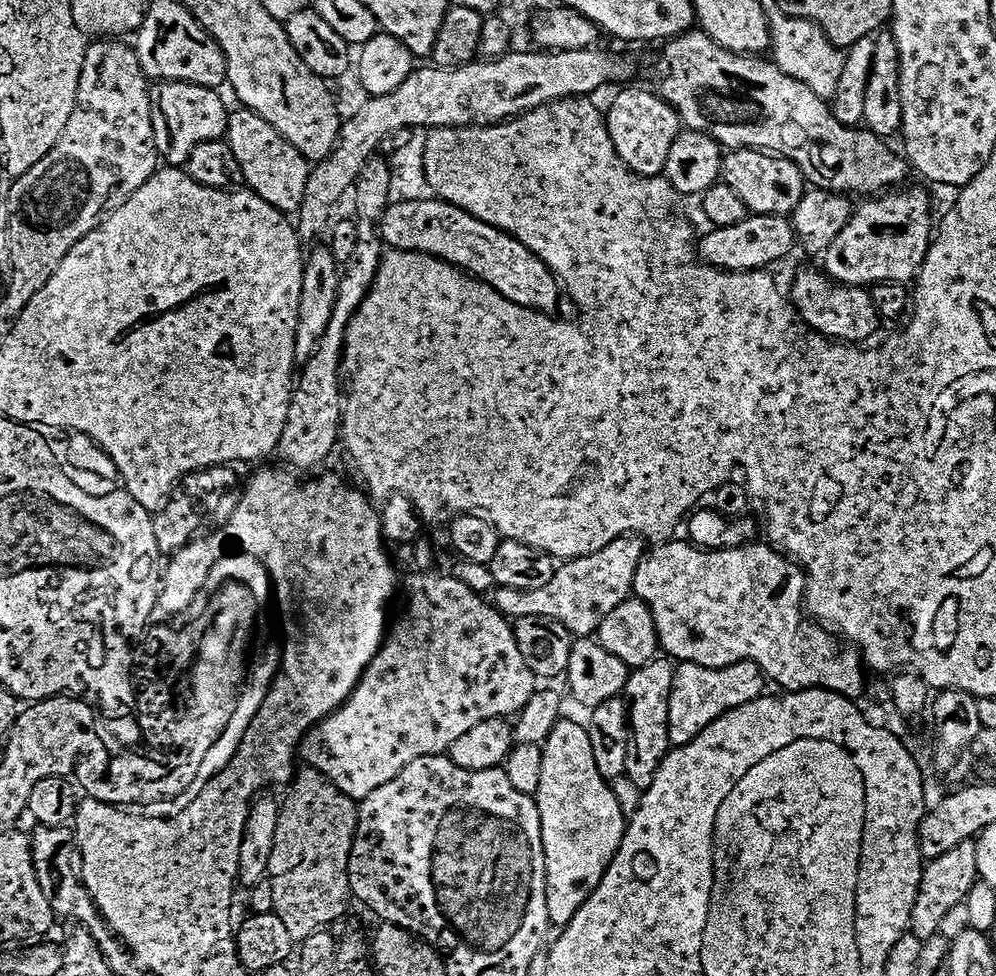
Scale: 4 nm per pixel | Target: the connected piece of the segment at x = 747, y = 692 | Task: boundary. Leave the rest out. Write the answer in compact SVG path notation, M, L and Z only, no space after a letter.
M739 660L730 666L711 668L680 662L672 674L672 689L668 703L668 742L679 746L689 744L707 724L714 722L722 713L731 708L757 700L765 691L765 677L760 667L752 660Z

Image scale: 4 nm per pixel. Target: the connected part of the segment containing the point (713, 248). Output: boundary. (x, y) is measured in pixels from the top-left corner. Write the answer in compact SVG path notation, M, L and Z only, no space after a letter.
M762 212L749 214L734 226L713 227L698 240L698 255L705 264L715 264L721 270L730 272L751 272L764 270L775 260L780 260L796 244L796 233L792 231L789 217L784 214Z

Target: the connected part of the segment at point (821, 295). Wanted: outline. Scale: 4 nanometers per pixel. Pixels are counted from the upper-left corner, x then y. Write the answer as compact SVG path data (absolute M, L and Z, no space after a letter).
M804 268L792 280L790 303L800 314L801 320L812 329L837 342L864 342L882 324L882 317L872 301L871 291L859 284L842 284L827 272L816 268Z

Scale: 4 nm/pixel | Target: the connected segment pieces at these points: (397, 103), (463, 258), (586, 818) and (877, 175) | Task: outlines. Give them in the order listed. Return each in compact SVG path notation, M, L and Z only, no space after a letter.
M589 46L565 52L509 50L503 56L476 58L456 67L413 67L402 86L390 90L390 94L368 96L365 104L358 105L349 116L347 113L343 117L335 146L327 156L315 161L306 178L306 190L294 220L297 236L304 242L315 241L329 231L336 203L353 191L363 164L377 151L382 138L394 130L499 124L501 120L520 116L532 108L543 108L553 100L562 100L566 96L587 97L603 84L620 86L631 81L628 79L636 72L635 62L624 52L607 52L600 47Z
M435 196L426 200L390 202L378 221L378 233L387 247L395 251L421 252L424 255L438 257L480 279L492 289L498 290L504 298L516 305L533 308L548 315L553 315L557 311L560 282L547 261L517 240L516 236L474 218L468 211L447 200Z
M561 717L542 747L542 778L534 799L540 811L546 858L546 910L553 925L563 926L572 921L600 884L620 848L626 817L611 783L598 770L585 725Z
M689 30L683 32L681 36L673 36L671 40L663 45L664 48L664 73L660 76L660 88L658 94L663 98L671 108L675 108L676 113L680 116L680 123L685 129L693 132L705 132L712 137L717 144L725 149L733 148L758 148L767 150L773 154L788 157L789 160L795 162L799 166L801 172L815 187L825 188L828 192L838 192L841 194L853 194L852 192L860 192L863 188L876 188L872 190L888 190L893 186L900 186L905 183L904 175L909 175L910 168L906 163L905 157L899 151L891 152L888 149L889 141L881 138L877 133L868 131L864 126L849 126L838 122L838 118L834 118L829 101L823 96L814 94L814 90L810 90L810 86L806 86L802 82L798 82L794 78L790 78L790 74L783 72L779 66L771 59L765 58L763 55L740 55L731 52L718 45L701 30Z

